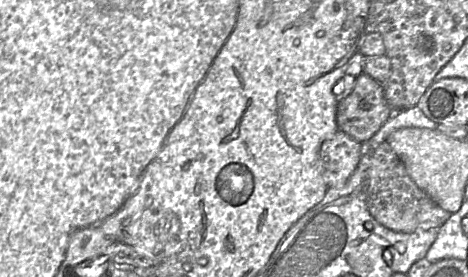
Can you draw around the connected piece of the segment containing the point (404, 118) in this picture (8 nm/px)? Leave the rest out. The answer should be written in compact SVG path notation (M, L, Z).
M416 105L412 108L394 111L392 116L381 126L381 128L363 145L363 153L367 148L376 147L380 143L387 141L388 137L396 130L406 127L427 128L436 130L438 124L430 120L422 110Z

